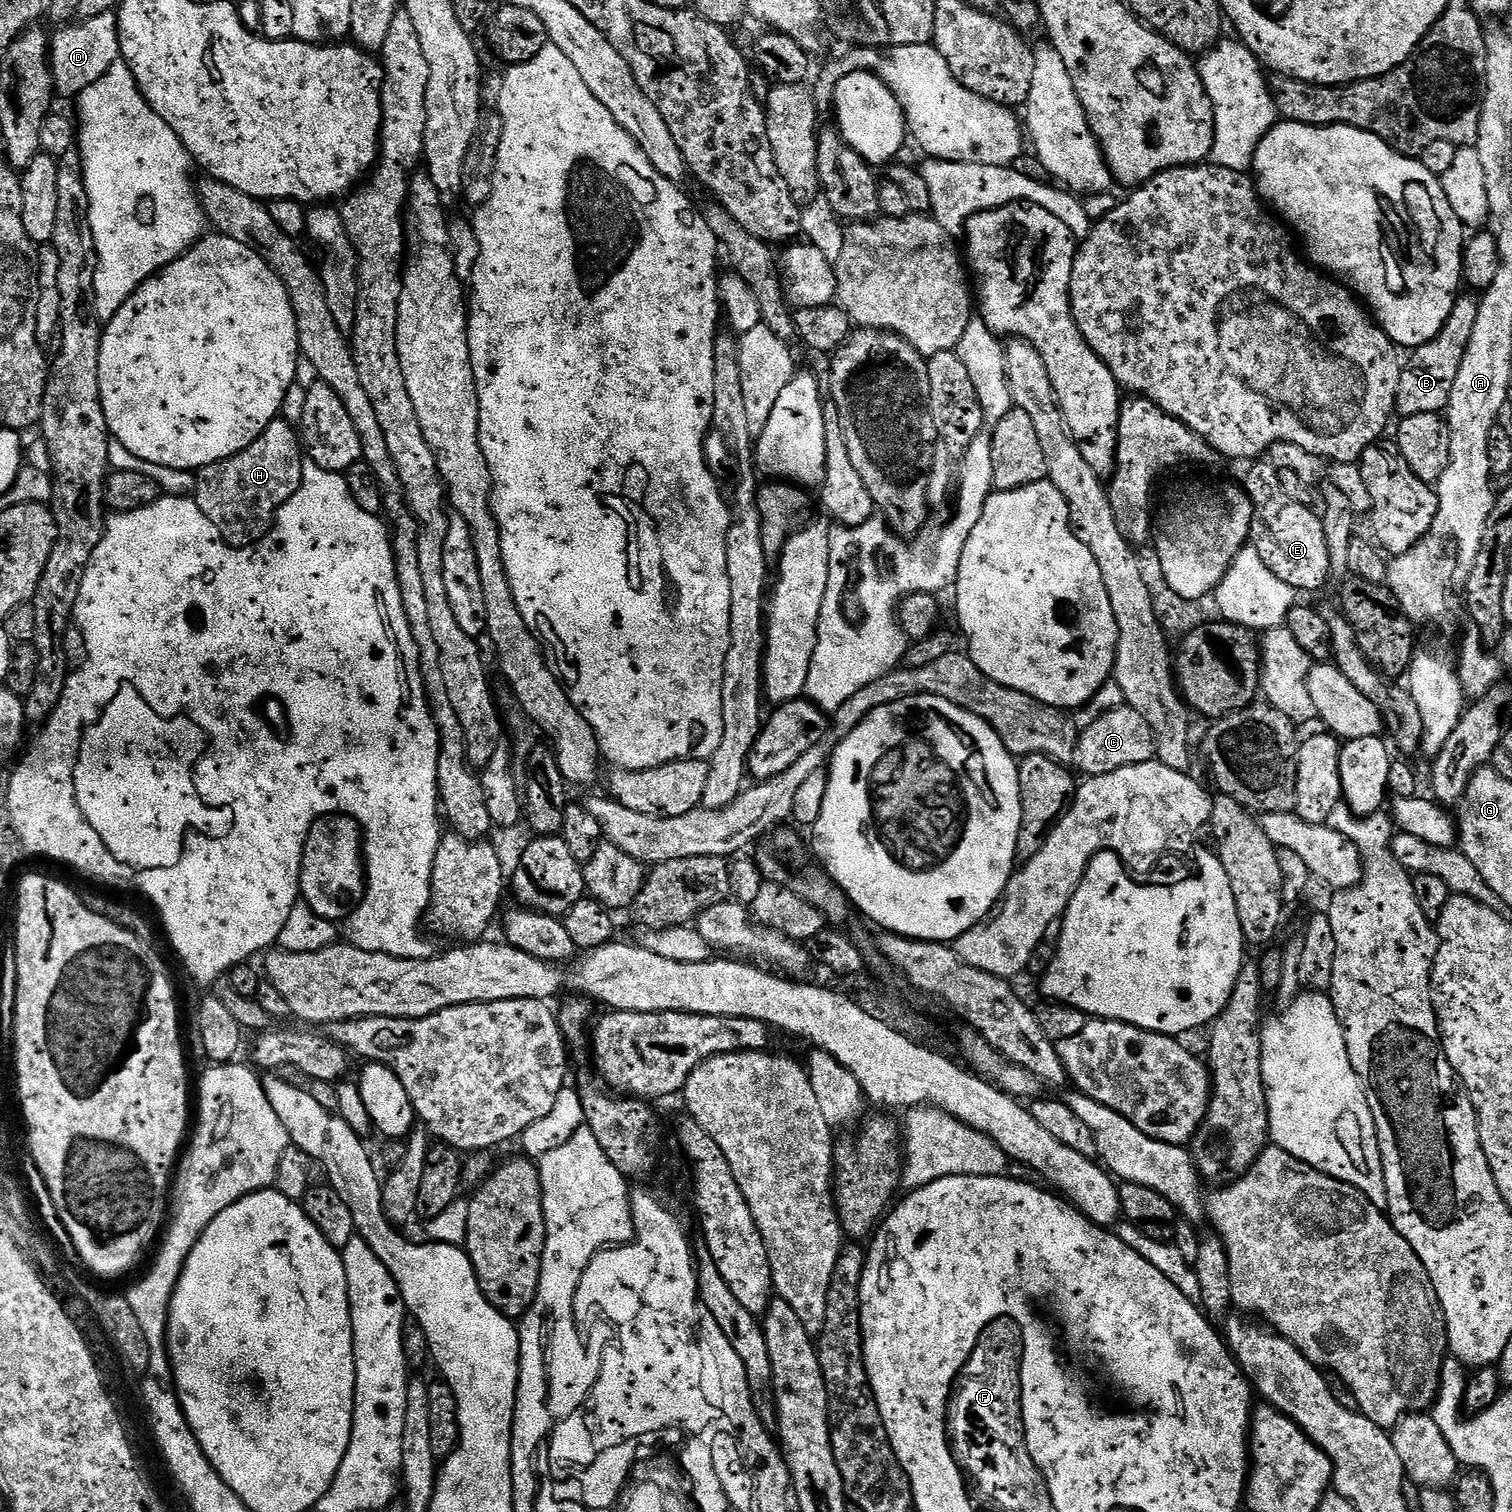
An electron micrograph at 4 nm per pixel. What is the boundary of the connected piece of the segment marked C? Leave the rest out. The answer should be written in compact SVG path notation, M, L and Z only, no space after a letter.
M1127 706L1116 708L1114 711L1103 712L1097 715L1096 720L1090 723L1079 733L1072 755L1073 767L1088 776L1101 776L1103 773L1112 773L1116 769L1128 765L1144 764L1155 759L1155 744L1153 732L1149 724L1137 711Z

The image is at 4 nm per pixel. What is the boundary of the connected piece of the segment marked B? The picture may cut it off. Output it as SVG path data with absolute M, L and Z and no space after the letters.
M1457 295L1454 306L1450 310L1450 318L1442 326L1442 330L1430 342L1407 357L1400 370L1400 381L1396 394L1395 411L1401 417L1414 414L1440 414L1445 411L1450 402L1450 390L1454 386L1454 378L1458 376L1458 366L1462 364L1462 354L1470 342L1470 334L1474 330L1474 322L1478 322L1479 299L1475 295Z

